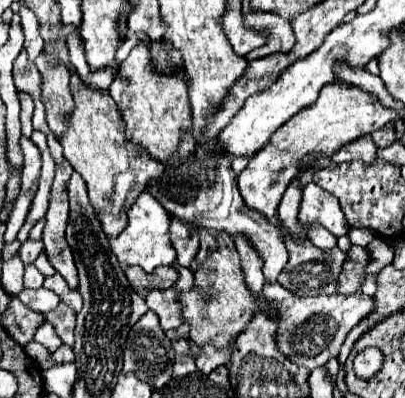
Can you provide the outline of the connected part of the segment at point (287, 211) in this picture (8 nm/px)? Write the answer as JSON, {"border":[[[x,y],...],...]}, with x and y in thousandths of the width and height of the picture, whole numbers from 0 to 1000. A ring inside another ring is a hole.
{"border":[[[731,447],[706,475],[694,503],[694,515],[684,525],[684,550],[694,550],[704,560],[704,570],[714,570],[733,595],[753,590],[753,580],[738,570],[738,555],[733,555],[743,490],[748,490],[748,470],[743,470],[743,455]]]}

